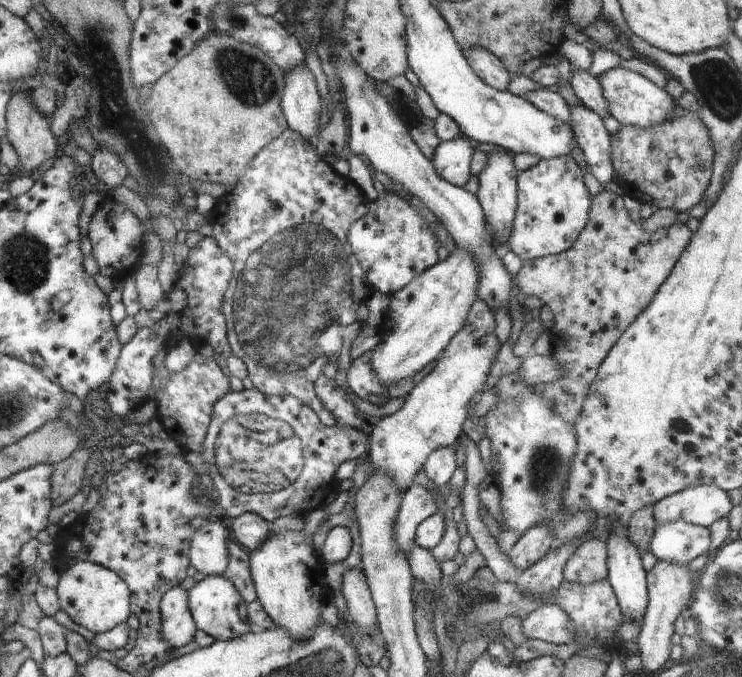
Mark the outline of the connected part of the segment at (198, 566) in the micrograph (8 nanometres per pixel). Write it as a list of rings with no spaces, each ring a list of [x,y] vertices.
[[[221,516],[216,520],[209,521],[202,525],[202,528],[196,532],[190,548],[190,558],[193,562],[193,568],[207,575],[225,575],[230,566],[230,532],[222,524]]]

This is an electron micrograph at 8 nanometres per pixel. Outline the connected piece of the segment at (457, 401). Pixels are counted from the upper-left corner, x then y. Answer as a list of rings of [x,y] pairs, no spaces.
[[[482,299],[474,302],[469,323],[470,326],[461,329],[449,342],[449,348],[438,358],[434,369],[407,394],[402,408],[370,429],[368,460],[376,468],[375,472],[384,472],[403,493],[415,483],[416,474],[425,466],[430,453],[458,440],[468,416],[468,404],[488,378],[498,352],[498,340],[494,336],[496,320],[489,304]]]

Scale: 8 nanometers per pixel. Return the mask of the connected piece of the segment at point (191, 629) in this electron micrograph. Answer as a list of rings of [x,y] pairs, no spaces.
[[[178,586],[166,594],[162,601],[162,618],[165,619],[166,640],[174,648],[182,648],[196,640],[199,626],[190,606],[189,590]]]

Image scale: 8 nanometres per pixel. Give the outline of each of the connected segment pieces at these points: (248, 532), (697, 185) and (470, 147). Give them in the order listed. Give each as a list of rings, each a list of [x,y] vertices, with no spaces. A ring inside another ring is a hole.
[[[252,512],[244,513],[238,516],[233,522],[234,534],[242,546],[248,550],[258,548],[264,544],[272,534],[270,524],[258,514]]]
[[[676,104],[664,122],[656,126],[622,126],[612,136],[611,156],[616,182],[623,196],[681,213],[705,199],[716,156],[713,140],[701,118]]]
[[[464,136],[462,138],[455,138],[453,141],[441,142],[436,147],[434,158],[432,158],[432,165],[437,174],[445,179],[446,182],[453,183],[456,186],[464,188],[472,176],[470,166],[473,162],[473,152],[475,151],[475,144]]]

